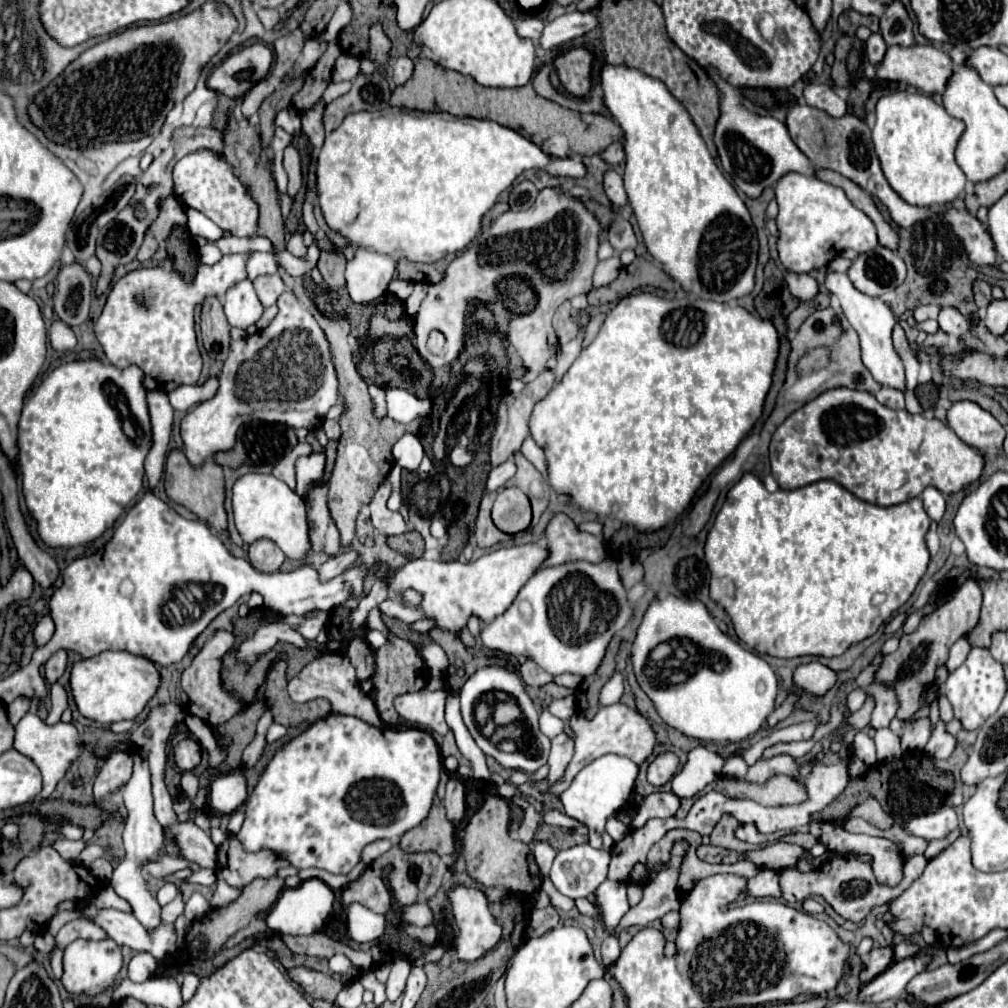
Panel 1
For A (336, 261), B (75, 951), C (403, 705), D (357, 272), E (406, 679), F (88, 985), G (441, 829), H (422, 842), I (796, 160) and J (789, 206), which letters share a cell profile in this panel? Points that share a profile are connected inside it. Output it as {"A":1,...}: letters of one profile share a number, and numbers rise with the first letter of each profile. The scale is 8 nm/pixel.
{"A":1,"B":2,"C":3,"D":4,"E":5,"F":2,"G":6,"H":6,"I":7,"J":8}

